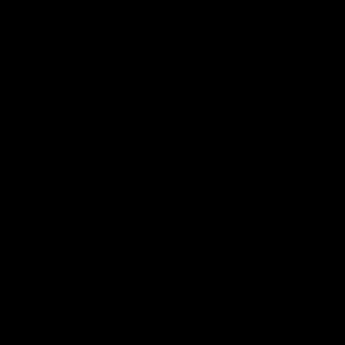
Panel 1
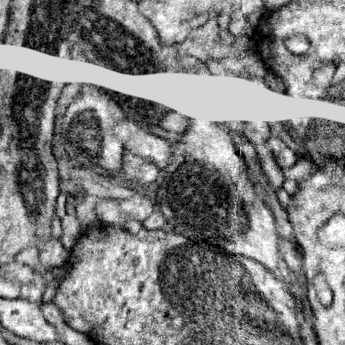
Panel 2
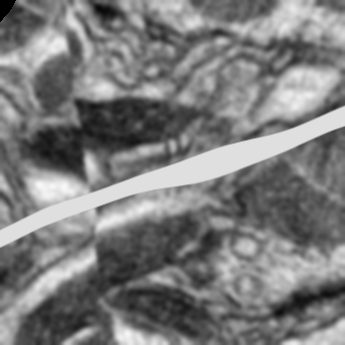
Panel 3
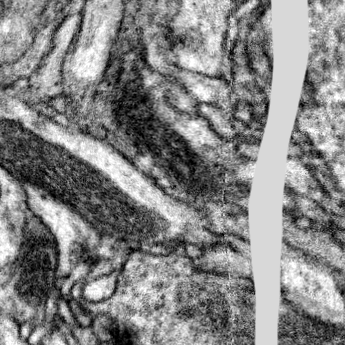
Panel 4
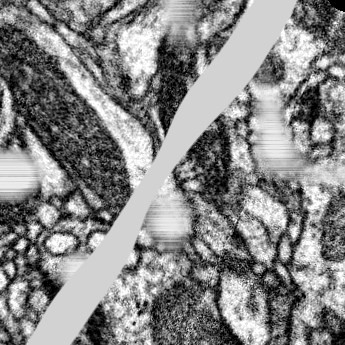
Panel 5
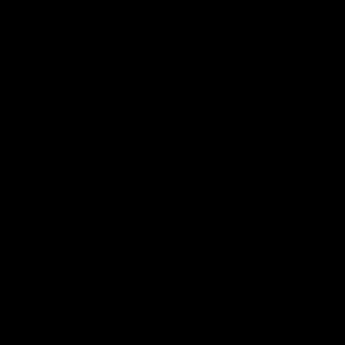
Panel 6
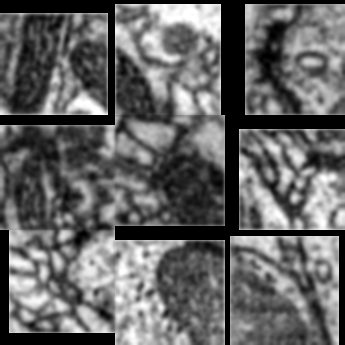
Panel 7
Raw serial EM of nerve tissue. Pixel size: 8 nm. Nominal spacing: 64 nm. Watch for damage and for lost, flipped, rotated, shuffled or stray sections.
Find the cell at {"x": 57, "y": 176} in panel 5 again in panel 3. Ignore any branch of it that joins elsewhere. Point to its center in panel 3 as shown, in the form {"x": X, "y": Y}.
{"x": 161, "y": 278}

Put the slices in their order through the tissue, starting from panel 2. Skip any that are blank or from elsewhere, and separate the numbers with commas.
2, 7, 3, 5, 4

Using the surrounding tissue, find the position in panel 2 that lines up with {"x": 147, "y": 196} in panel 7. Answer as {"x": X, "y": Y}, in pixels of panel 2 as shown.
{"x": 152, "y": 210}

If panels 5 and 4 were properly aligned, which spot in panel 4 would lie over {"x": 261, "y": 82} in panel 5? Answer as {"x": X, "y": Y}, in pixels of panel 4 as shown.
{"x": 183, "y": 52}

